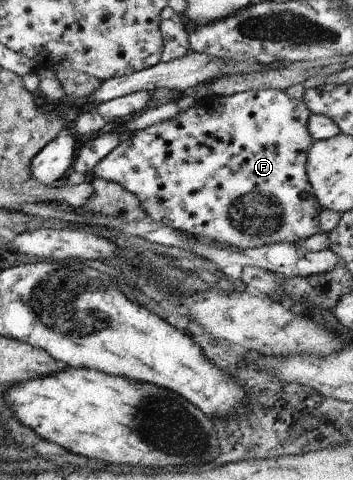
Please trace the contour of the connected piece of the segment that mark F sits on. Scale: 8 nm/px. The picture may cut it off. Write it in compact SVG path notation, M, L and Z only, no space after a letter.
M251 89L226 97L205 96L203 99L197 100L194 106L185 111L179 111L177 116L135 131L130 137L127 137L127 140L121 141L102 158L94 166L92 172L95 178L99 177L117 183L120 187L134 194L139 199L141 208L143 212L146 212L149 221L164 224L172 228L173 231L183 233L197 241L207 244L212 242L224 244L235 247L236 250L259 248L273 243L296 244L321 232L318 218L323 208L313 194L306 171L307 153L314 142L307 128L307 121L310 116L311 112L303 100L292 99L287 96L286 91L278 91L277 89L259 89L258 91Z

